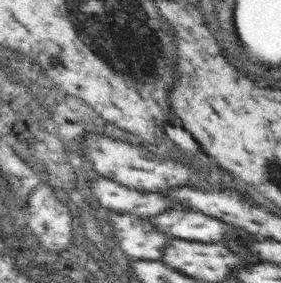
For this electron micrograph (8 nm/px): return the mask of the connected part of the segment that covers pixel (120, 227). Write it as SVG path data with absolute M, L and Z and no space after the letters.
M109 212L109 220L111 226L115 226L115 234L119 234L119 246L123 246L127 254L133 258L161 258L161 250L167 238L145 218L139 218L135 214Z

